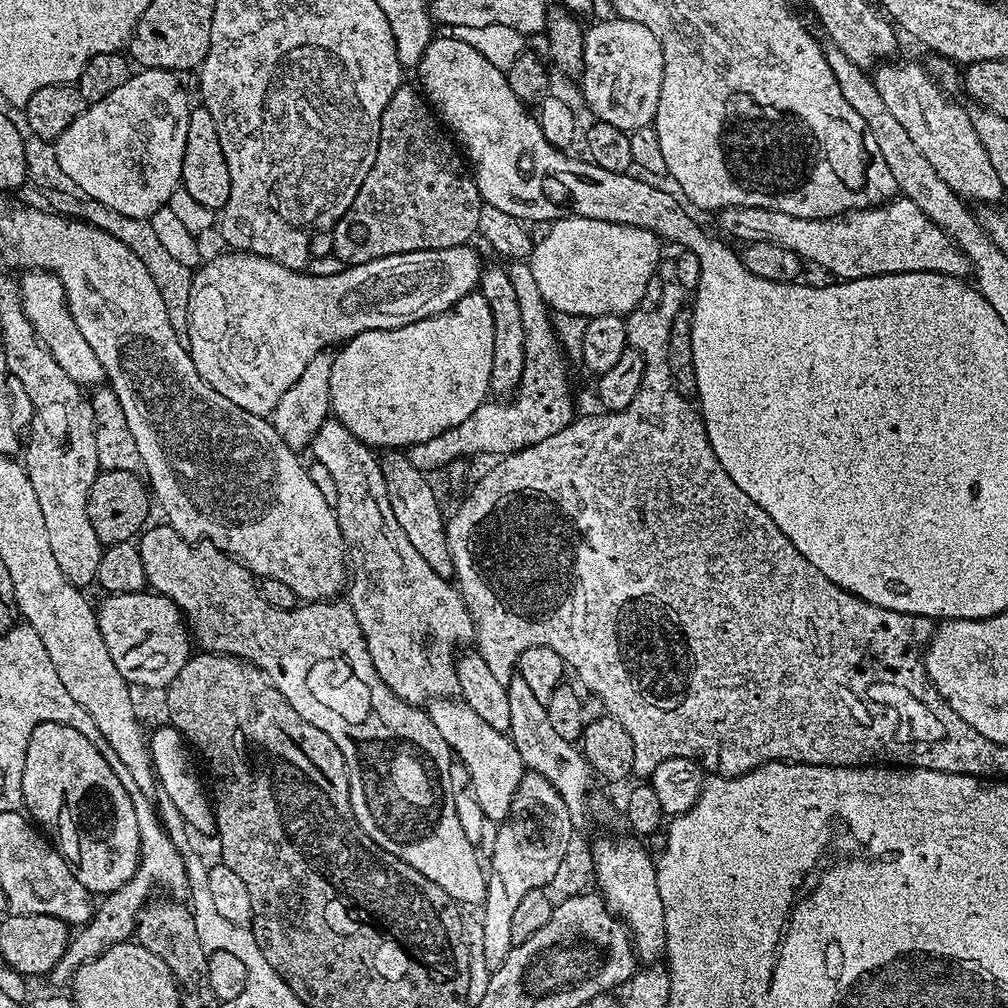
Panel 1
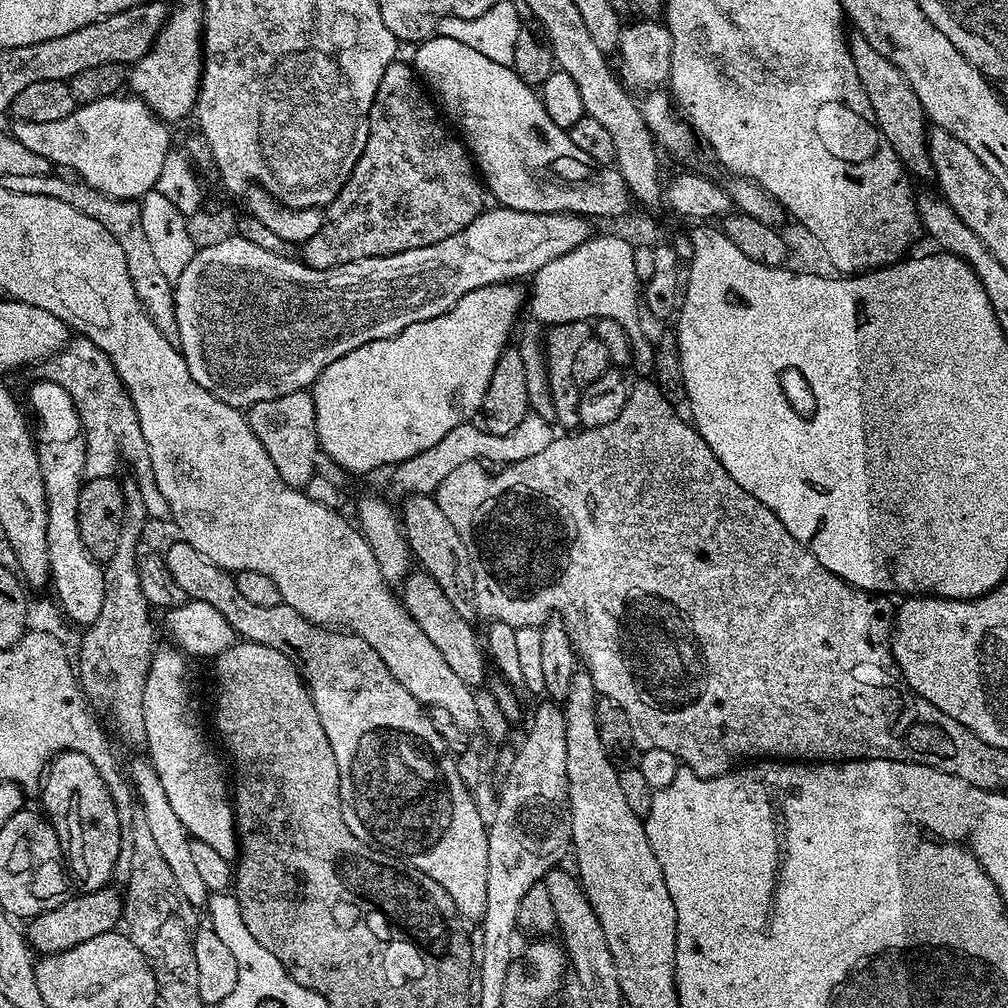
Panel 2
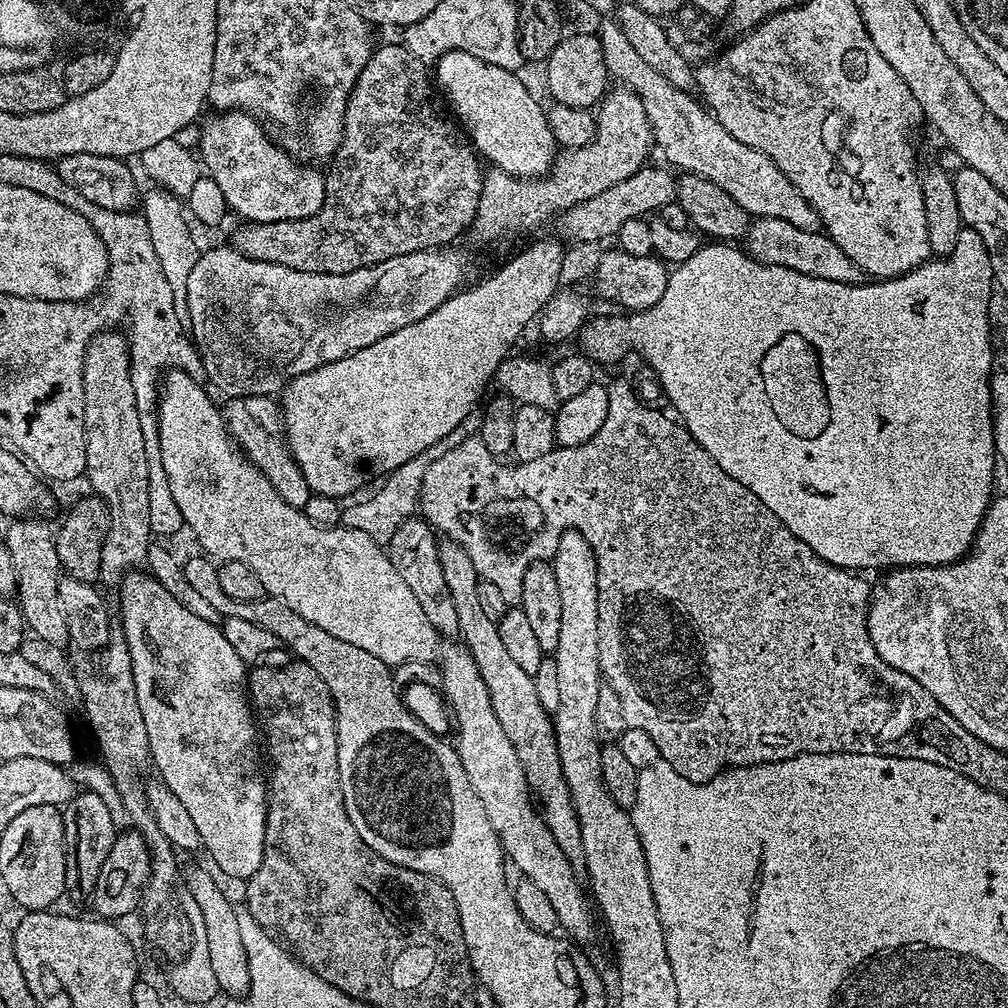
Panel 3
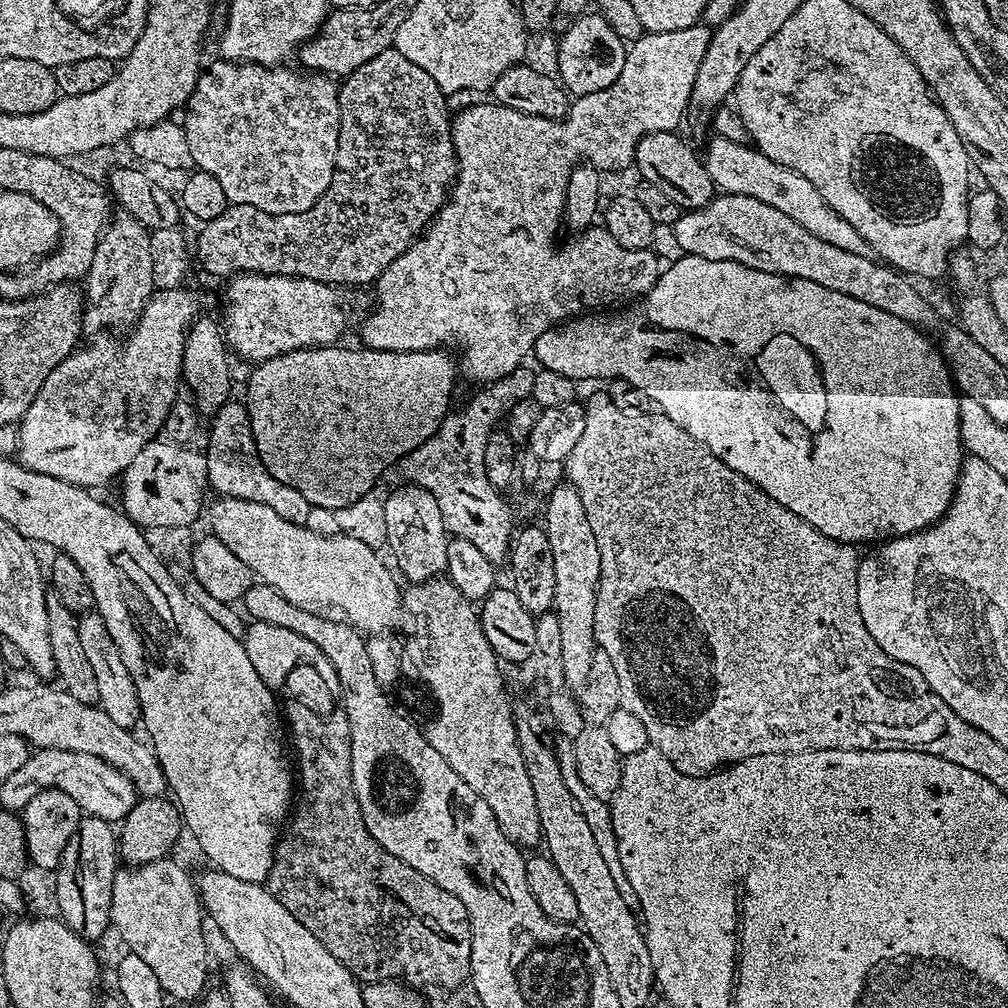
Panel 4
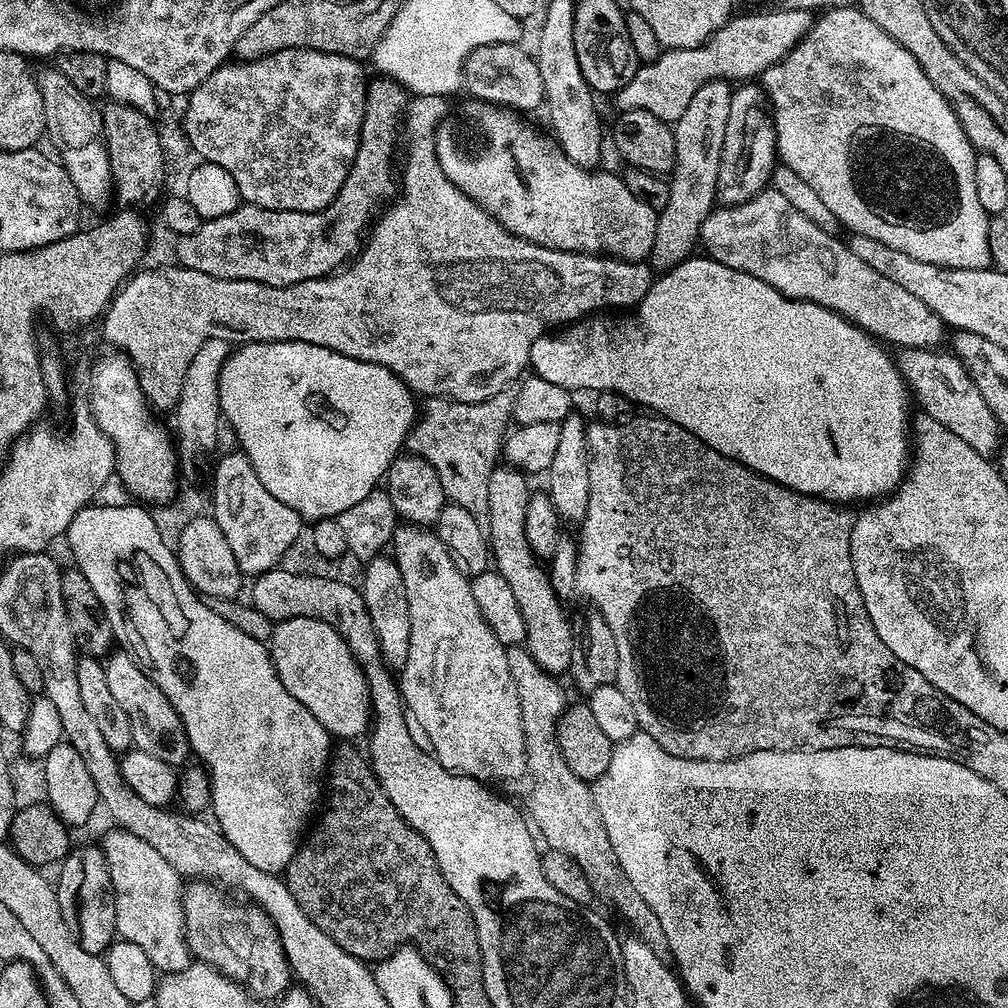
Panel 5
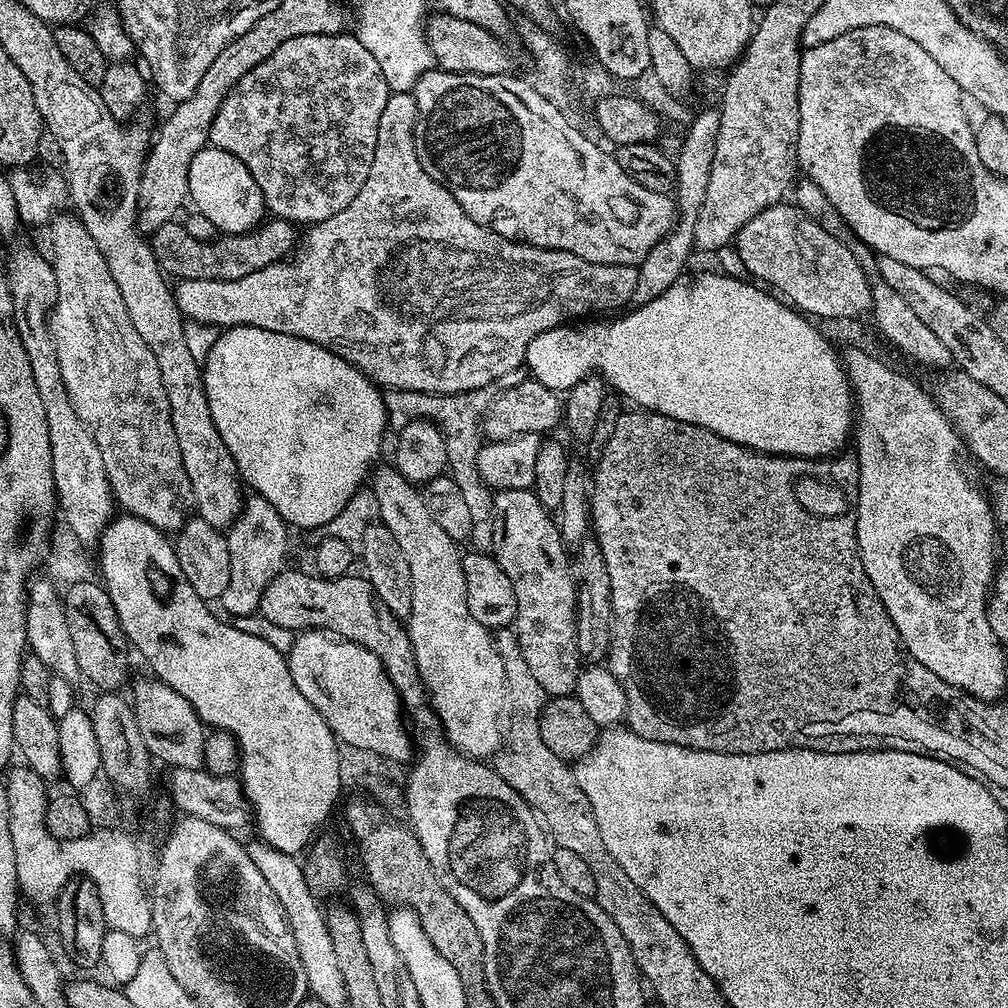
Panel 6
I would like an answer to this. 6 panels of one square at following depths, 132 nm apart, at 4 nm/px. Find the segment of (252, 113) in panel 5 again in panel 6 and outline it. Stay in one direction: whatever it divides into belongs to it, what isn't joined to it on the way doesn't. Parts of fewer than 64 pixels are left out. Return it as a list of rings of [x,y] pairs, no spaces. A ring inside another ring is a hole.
[[[302,34],[302,38],[290,38],[286,42],[282,42],[282,46],[278,46],[278,50],[274,50],[274,54],[270,54],[270,58],[266,58],[266,62],[258,62],[258,66],[254,66],[254,70],[250,70],[250,74],[246,74],[246,78],[242,78],[242,82],[238,82],[228,91],[228,95],[225,96],[222,106],[210,126],[208,143],[213,148],[234,154],[234,158],[241,160],[246,166],[246,170],[250,170],[250,174],[254,174],[254,182],[258,182],[258,186],[262,190],[264,207],[273,217],[291,220],[297,226],[311,226],[326,218],[334,218],[334,214],[346,210],[346,206],[350,206],[350,202],[354,202],[358,190],[362,190],[362,186],[366,182],[366,174],[370,174],[370,166],[374,162],[374,142],[378,142],[378,118],[382,118],[382,110],[386,106],[389,95],[390,89],[386,86],[386,78],[382,78],[382,69],[378,67],[374,54],[370,54],[370,50],[366,50],[366,46],[362,46],[362,42],[355,34],[338,36],[334,34]]]

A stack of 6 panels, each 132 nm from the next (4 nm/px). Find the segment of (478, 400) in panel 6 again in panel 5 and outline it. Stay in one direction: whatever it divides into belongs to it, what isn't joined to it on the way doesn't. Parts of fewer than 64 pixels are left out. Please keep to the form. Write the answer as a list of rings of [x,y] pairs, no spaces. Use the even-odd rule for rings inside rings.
[[[521,373],[517,379],[512,379],[494,397],[486,399],[480,403],[462,403],[460,400],[450,400],[447,398],[432,398],[423,405],[418,419],[408,433],[406,448],[413,456],[420,456],[423,460],[428,460],[430,466],[438,474],[438,482],[442,482],[442,490],[445,497],[451,503],[462,506],[470,510],[470,514],[480,523],[481,526],[488,523],[488,503],[486,502],[486,486],[482,484],[482,474],[489,474],[492,468],[490,462],[490,446],[499,447],[507,433],[508,425],[512,417],[513,403],[518,398],[521,383],[527,379],[525,373]]]

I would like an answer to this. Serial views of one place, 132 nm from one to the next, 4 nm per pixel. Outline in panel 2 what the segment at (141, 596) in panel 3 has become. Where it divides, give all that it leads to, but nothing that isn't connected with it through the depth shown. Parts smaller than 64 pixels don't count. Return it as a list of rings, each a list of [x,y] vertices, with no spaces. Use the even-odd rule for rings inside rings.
[[[167,646],[155,653],[152,658],[152,669],[146,674],[146,690],[142,694],[142,714],[146,718],[146,738],[144,744],[148,752],[146,752],[147,759],[151,760],[154,770],[158,770],[158,778],[162,778],[162,790],[166,790],[166,799],[170,802],[170,807],[174,809],[174,814],[178,814],[178,822],[182,822],[182,826],[186,826],[188,835],[194,840],[201,840],[206,842],[206,846],[212,847],[221,858],[226,858],[232,862],[238,856],[238,837],[236,835],[236,813],[230,795],[229,785],[224,785],[224,776],[220,773],[220,760],[216,757],[214,749],[208,745],[208,740],[204,737],[204,728],[200,725],[200,716],[196,713],[196,708],[192,705],[192,688],[188,685],[188,663],[189,657],[185,653],[177,650],[175,647]]]

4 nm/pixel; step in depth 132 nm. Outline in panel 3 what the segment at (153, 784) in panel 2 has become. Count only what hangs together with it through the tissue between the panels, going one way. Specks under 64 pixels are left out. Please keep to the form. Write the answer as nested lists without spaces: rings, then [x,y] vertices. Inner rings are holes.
[[[204,868],[183,869],[182,884],[188,887],[187,895],[198,902],[202,910],[202,922],[206,922],[206,946],[210,950],[210,966],[218,977],[221,993],[232,998],[243,997],[250,986],[250,966],[246,958],[246,946],[242,946],[242,933],[238,931],[238,908],[228,901],[220,884]]]

